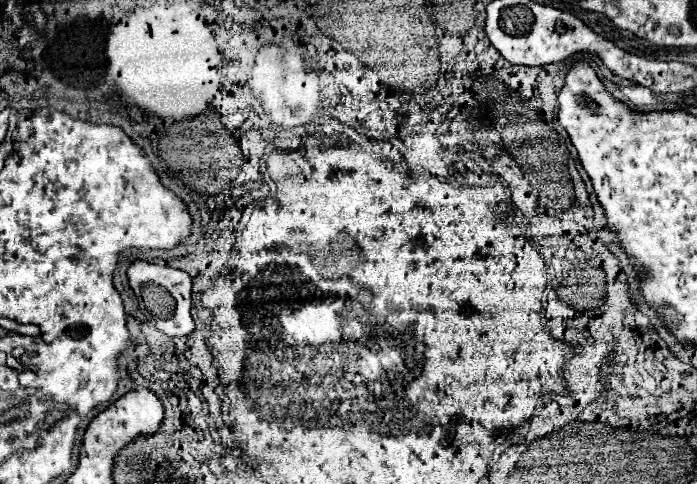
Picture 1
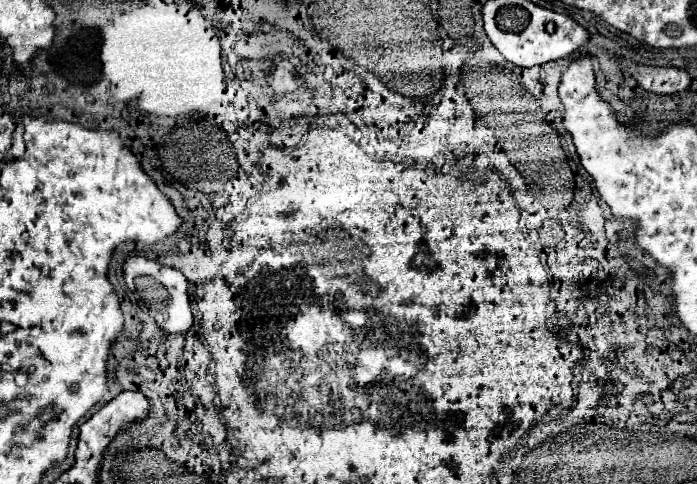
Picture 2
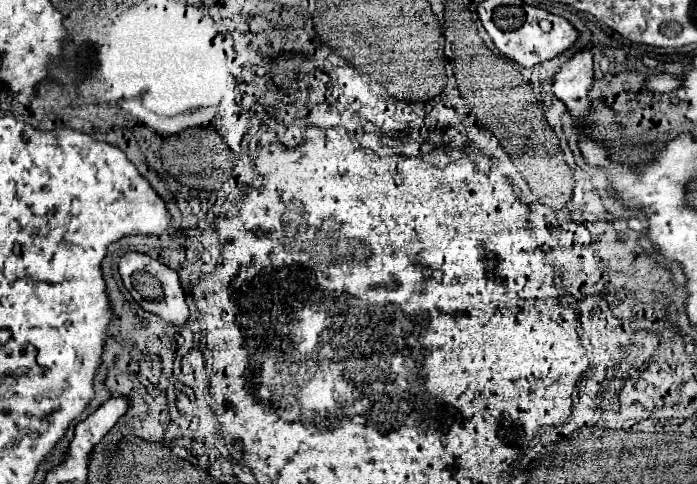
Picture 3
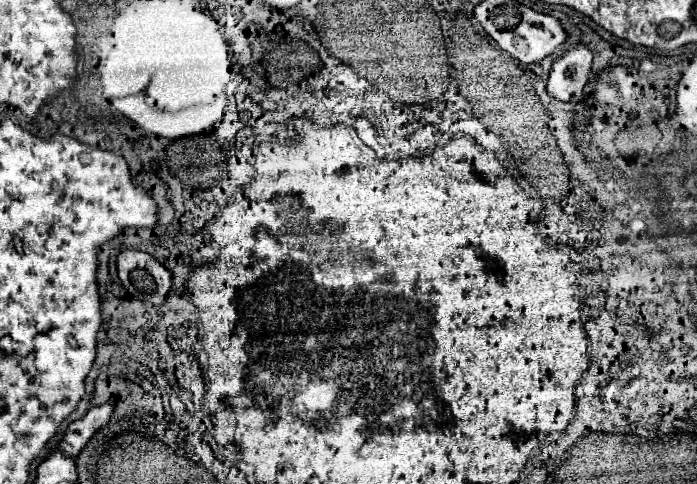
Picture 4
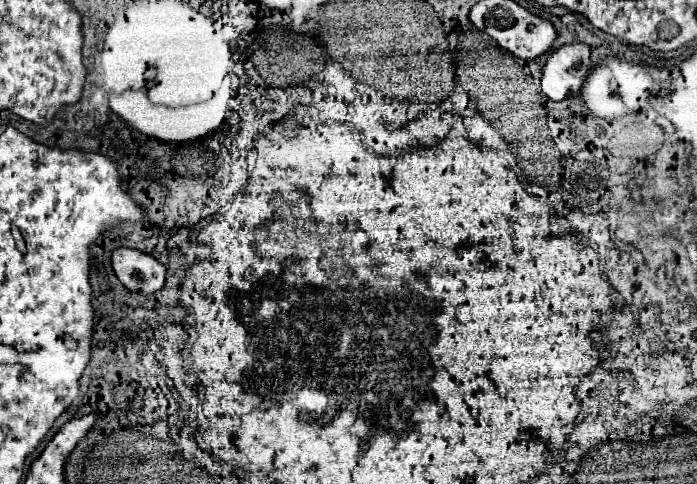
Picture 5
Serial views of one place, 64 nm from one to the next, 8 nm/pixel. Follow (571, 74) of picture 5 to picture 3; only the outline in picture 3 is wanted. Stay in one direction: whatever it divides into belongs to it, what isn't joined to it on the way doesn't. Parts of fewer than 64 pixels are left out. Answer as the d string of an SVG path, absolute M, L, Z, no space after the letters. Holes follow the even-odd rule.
M590 50L576 52L552 76L554 96L566 104L576 122L582 122L582 128L588 124L590 114L590 100L588 100L590 82L592 82Z

